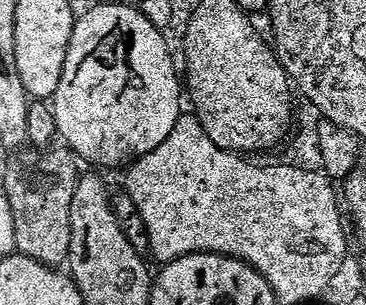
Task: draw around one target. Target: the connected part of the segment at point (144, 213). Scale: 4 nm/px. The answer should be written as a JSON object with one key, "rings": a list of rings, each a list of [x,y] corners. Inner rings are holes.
{"rings":[[[183,113],[177,121],[176,127],[173,129],[171,133],[169,133],[169,137],[165,139],[163,144],[158,145],[157,149],[153,149],[153,151],[149,152],[147,155],[136,158],[135,161],[130,164],[129,170],[127,172],[131,172],[129,172],[127,175],[127,187],[125,187],[125,193],[132,199],[132,205],[136,209],[138,218],[141,220],[143,228],[145,228],[145,230],[147,231],[148,241],[150,243],[150,254],[155,254],[156,257],[160,259],[160,264],[169,264],[173,262],[175,259],[180,259],[181,257],[185,257],[186,255],[206,255],[208,253],[212,255],[227,255],[230,259],[241,259],[243,260],[243,262],[250,265],[250,267],[253,267],[253,261],[255,261],[255,259],[257,259],[257,261],[267,261],[267,259],[271,259],[271,251],[275,251],[275,247],[279,249],[279,247],[281,247],[283,243],[291,243],[291,241],[289,241],[289,205],[295,205],[295,207],[307,207],[307,209],[305,209],[305,213],[303,213],[305,217],[303,217],[303,219],[299,219],[299,221],[295,221],[295,223],[299,223],[299,231],[303,233],[303,237],[305,237],[305,229],[307,229],[307,227],[311,229],[311,225],[313,225],[313,233],[317,233],[317,237],[323,237],[323,235],[325,235],[325,237],[329,237],[329,241],[333,241],[333,245],[335,245],[335,239],[339,239],[340,229],[341,237],[349,237],[349,231],[348,228],[345,226],[345,223],[337,223],[337,221],[345,221],[345,215],[342,210],[339,210],[339,203],[341,207],[341,199],[339,195],[338,197],[335,196],[335,192],[337,192],[337,187],[335,185],[326,182],[322,176],[317,177],[316,175],[304,174],[302,171],[292,171],[284,165],[280,165],[278,167],[266,167],[264,165],[260,165],[259,163],[258,165],[255,163],[246,163],[246,161],[243,159],[246,158],[244,158],[242,154],[223,151],[217,145],[213,145],[213,141],[210,139],[209,136],[207,136],[207,134],[205,133],[205,129],[203,128],[203,126],[201,126],[201,124],[199,124],[199,121],[195,118],[194,114]]]}

